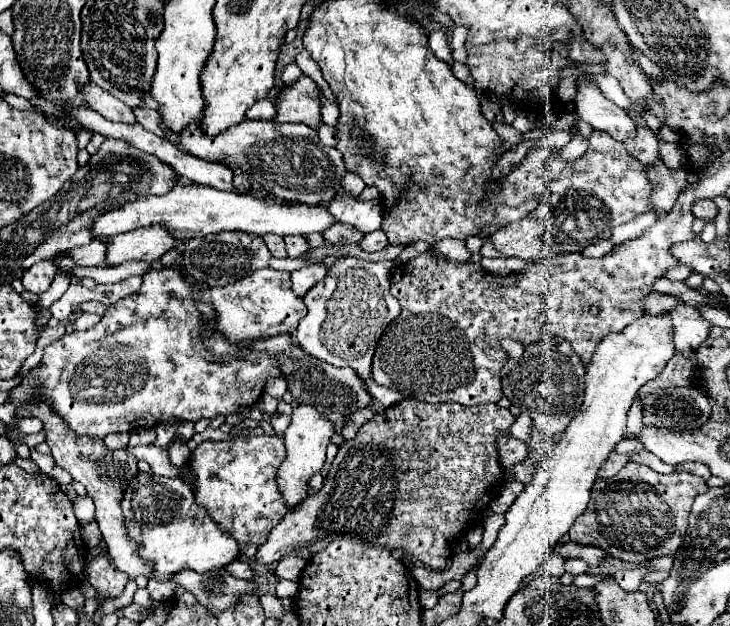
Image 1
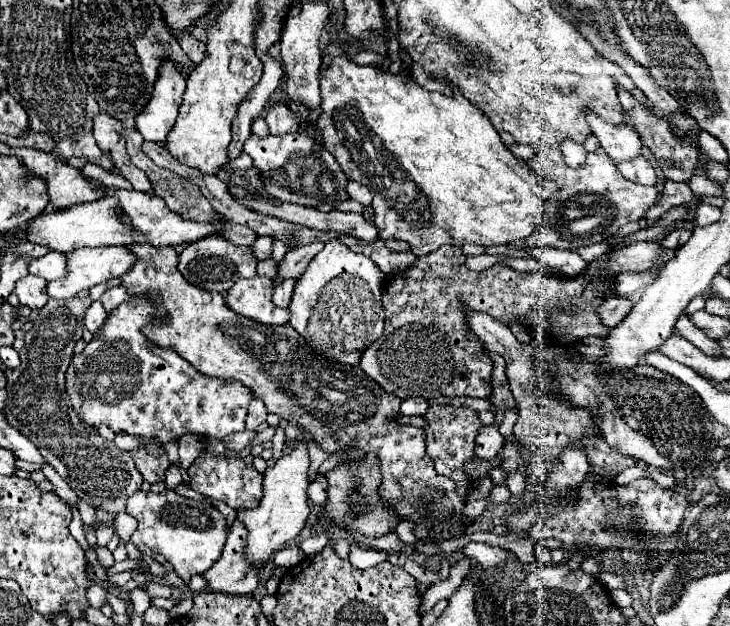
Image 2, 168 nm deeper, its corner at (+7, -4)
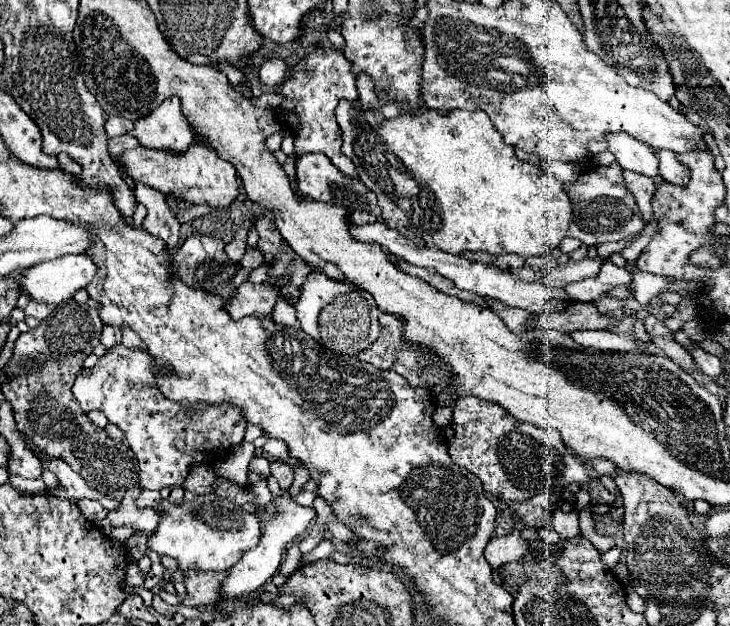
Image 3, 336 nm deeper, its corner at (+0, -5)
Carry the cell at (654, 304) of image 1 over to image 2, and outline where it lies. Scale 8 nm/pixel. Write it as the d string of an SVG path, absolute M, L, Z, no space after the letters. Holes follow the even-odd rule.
M614 295L614 297L606 299L606 303L600 307L600 319L606 325L614 327L632 311L632 307L634 307L634 303L630 299L626 299L622 295Z

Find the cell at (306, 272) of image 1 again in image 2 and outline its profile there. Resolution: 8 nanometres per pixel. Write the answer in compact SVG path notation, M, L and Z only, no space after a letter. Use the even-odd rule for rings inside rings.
M282 279L276 289L274 289L274 295L272 295L272 301L280 307L288 307L290 299L292 299L292 293L294 293L294 285L296 285L296 279Z

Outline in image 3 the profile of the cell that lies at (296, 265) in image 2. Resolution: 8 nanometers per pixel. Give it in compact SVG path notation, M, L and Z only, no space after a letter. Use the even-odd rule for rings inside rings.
M241 284L229 296L227 304L223 306L233 320L241 320L243 316L255 316L255 318L265 318L273 312L273 306L277 302L275 290L267 284Z

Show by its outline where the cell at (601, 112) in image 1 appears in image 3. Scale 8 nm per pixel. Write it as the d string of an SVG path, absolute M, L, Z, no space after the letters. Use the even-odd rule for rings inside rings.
M607 134L609 150L613 152L615 160L623 170L631 170L643 176L657 176L659 174L659 158L651 146L639 142L629 134Z

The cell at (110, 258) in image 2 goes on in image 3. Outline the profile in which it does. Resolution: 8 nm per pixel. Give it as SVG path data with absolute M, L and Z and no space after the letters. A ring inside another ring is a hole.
M75 254L31 266L17 284L19 290L27 292L35 302L59 304L87 286L91 274L95 274L95 266L91 266L83 254Z

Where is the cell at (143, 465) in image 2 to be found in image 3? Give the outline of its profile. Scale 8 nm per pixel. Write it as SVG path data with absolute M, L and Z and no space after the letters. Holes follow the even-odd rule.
M123 344L109 350L93 368L85 368L73 384L73 396L79 402L81 410L87 414L91 410L99 410L107 416L107 420L125 434L131 450L139 460L141 470L141 486L147 490L161 490L169 486L181 486L189 474L189 468L195 464L213 464L217 462L231 446L243 442L243 434L247 424L239 418L239 410L231 410L229 406L211 406L199 414L187 414L183 406L175 406L175 402L167 402L159 390L155 390L155 382L151 382L151 356L145 350L129 350Z

